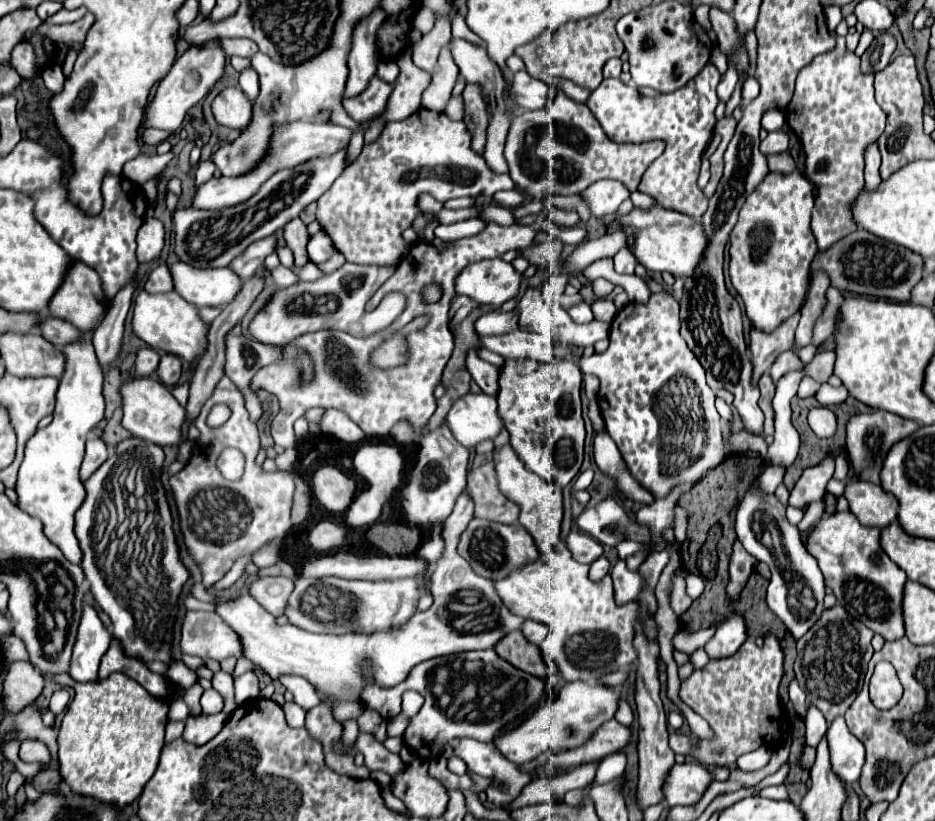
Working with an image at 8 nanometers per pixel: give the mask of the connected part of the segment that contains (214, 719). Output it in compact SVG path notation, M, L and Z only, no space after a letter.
M202 714L198 718L188 718L186 720L186 728L184 728L184 734L182 738L186 742L192 742L192 744L206 744L210 738L214 738L214 734L218 734L218 730L222 730L226 722L226 714Z

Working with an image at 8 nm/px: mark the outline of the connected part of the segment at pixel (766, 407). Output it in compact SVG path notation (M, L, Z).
M766 372L760 382L758 382L758 388L760 388L760 410L764 412L766 416L766 422L764 422L764 436L770 436L774 434L774 410L772 410L772 398L774 398L774 392L776 392L776 384L772 382L770 374Z

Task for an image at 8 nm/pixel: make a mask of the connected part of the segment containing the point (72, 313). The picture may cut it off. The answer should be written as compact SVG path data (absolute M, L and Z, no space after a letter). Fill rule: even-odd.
M74 260L66 270L60 288L54 292L54 298L50 298L48 312L56 318L70 322L78 330L94 330L102 320L104 310L106 306L102 306L102 288L100 288L98 276L94 274L94 270L90 270L90 266Z

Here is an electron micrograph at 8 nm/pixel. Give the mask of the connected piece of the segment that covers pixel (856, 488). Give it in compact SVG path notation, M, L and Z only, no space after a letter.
M856 480L848 482L844 488L844 498L848 500L850 512L864 524L864 526L888 526L896 520L898 504L890 494L886 494L880 486Z

